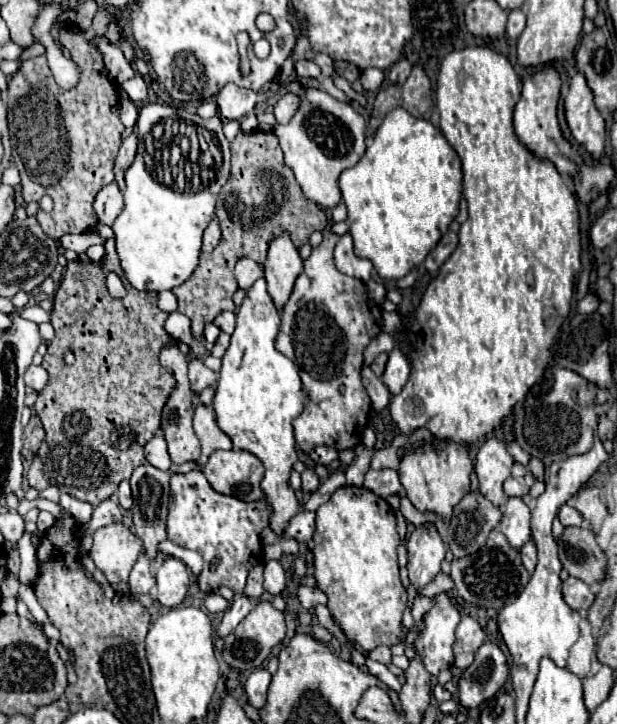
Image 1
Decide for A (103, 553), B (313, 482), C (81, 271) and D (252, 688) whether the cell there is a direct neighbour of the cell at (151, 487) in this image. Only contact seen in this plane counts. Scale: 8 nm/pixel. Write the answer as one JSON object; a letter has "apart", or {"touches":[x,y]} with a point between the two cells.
{"A":{"touches":[137,536]},"B":"apart","C":{"touches":[135,469]},"D":"apart"}

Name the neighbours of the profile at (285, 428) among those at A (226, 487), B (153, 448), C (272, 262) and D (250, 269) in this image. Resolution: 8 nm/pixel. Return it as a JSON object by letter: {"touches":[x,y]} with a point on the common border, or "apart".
{"A":{"touches":[262,465]},"B":"apart","C":{"touches":[270,295]},"D":{"touches":[254,282]}}

